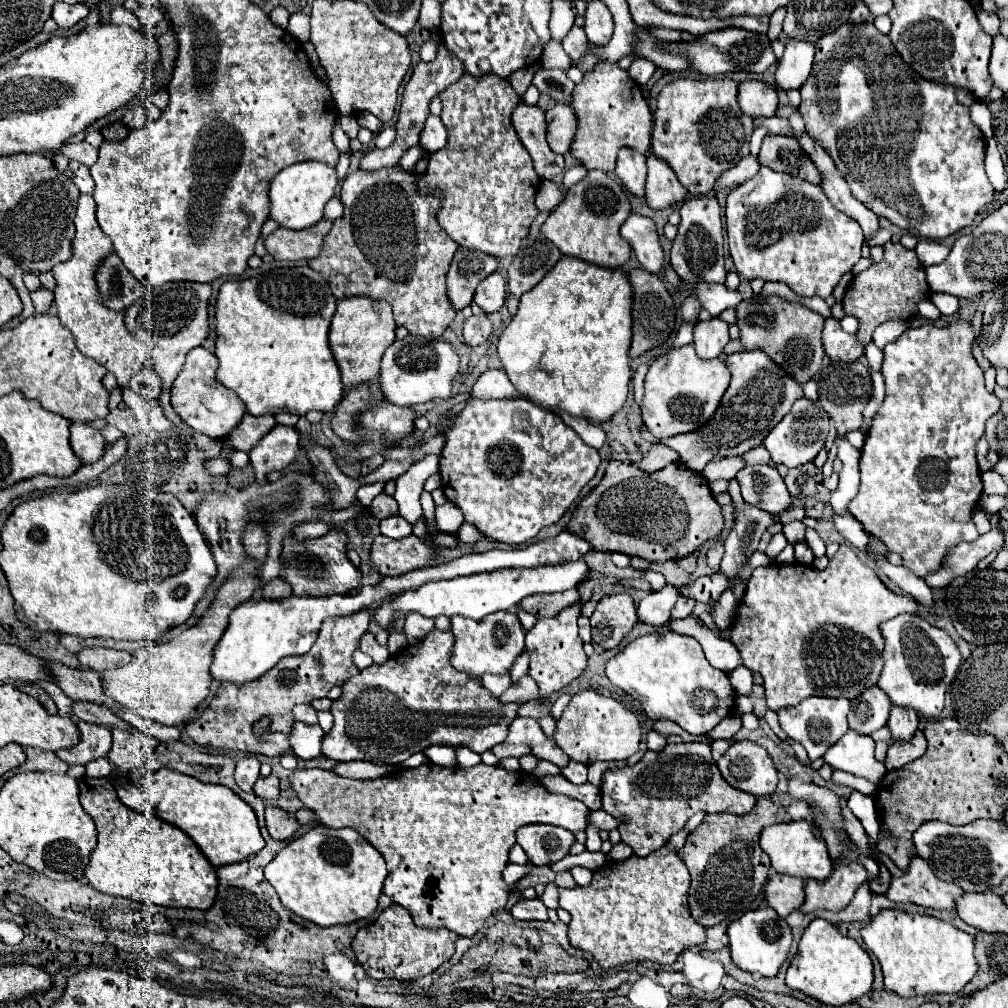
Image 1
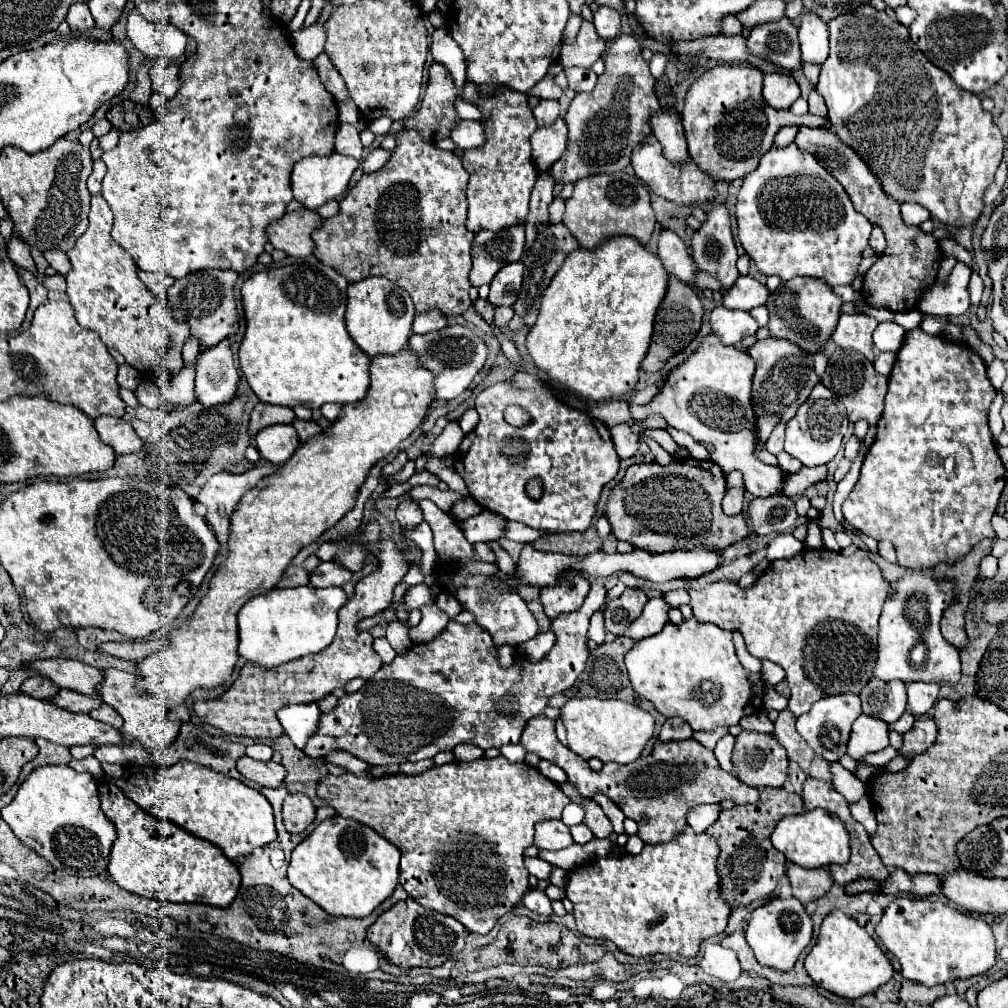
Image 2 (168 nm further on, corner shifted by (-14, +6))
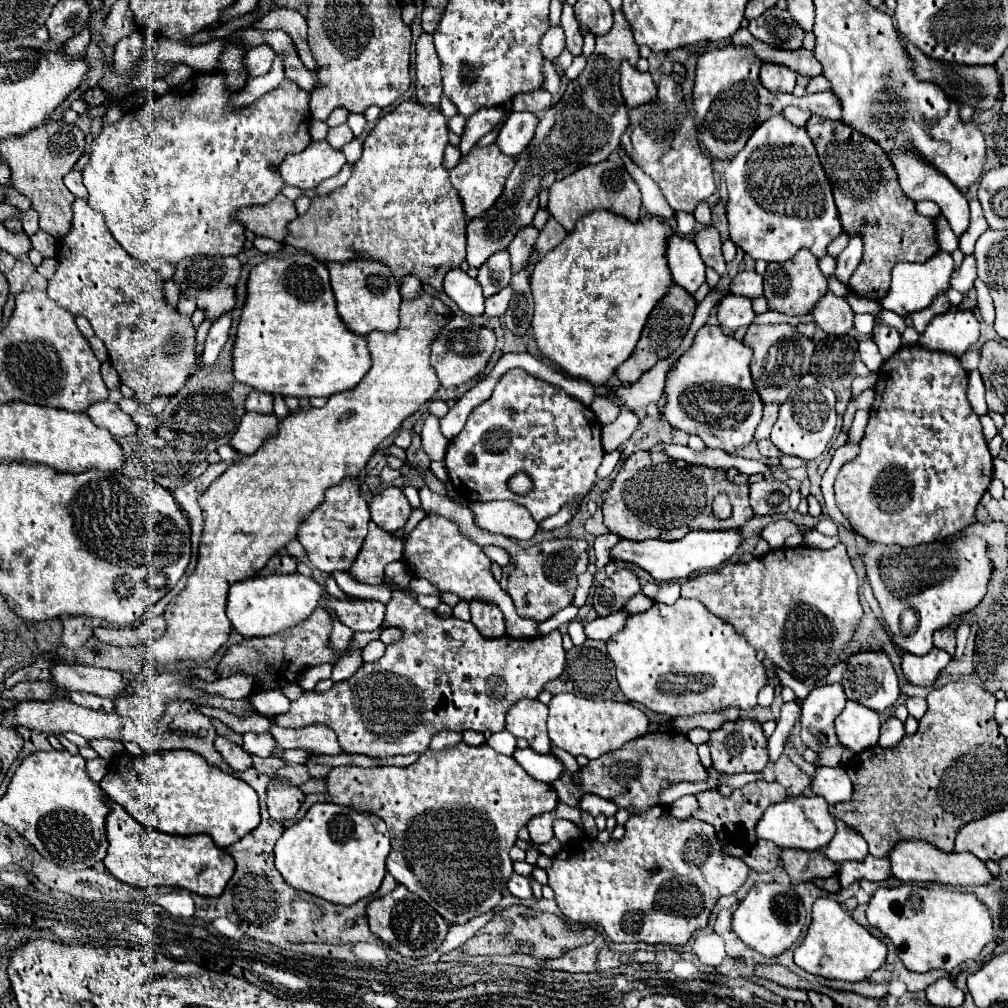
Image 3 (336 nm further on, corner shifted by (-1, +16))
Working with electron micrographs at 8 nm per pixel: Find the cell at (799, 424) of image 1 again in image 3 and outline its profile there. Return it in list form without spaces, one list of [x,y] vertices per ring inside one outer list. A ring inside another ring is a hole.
[[[812,374],[802,376],[798,388],[790,392],[788,400],[780,406],[780,416],[772,428],[770,440],[774,446],[780,448],[782,454],[798,456],[804,460],[814,460],[824,454],[828,448],[834,428],[836,428],[836,408],[834,408],[836,396],[830,388],[818,384],[818,380]]]

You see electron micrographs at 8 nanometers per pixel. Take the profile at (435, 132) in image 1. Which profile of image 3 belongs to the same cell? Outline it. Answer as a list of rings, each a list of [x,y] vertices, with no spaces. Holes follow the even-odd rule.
[[[482,108],[476,114],[472,114],[468,118],[466,132],[464,132],[462,142],[460,142],[460,154],[462,154],[462,158],[468,156],[468,152],[472,150],[472,146],[474,146],[474,142],[478,138],[482,138],[484,134],[492,132],[506,118],[508,118],[508,110],[504,110],[504,108]]]

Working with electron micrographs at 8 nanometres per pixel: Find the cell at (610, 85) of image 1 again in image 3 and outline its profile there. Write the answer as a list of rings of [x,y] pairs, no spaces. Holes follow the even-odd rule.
[[[614,12],[614,26],[608,34],[596,36],[596,48],[588,56],[588,64],[584,72],[572,80],[560,98],[546,114],[544,120],[538,122],[534,140],[530,140],[528,148],[524,148],[510,176],[506,178],[506,188],[498,200],[518,200],[518,202],[496,202],[488,212],[476,216],[468,222],[468,254],[466,260],[472,268],[480,268],[492,254],[506,250],[514,240],[516,232],[524,226],[532,224],[532,218],[538,210],[538,194],[540,190],[550,188],[554,182],[566,178],[568,174],[580,170],[588,164],[604,162],[620,144],[622,132],[628,128],[628,108],[620,94],[620,74],[618,66],[622,60],[636,64],[640,58],[638,44],[630,32],[630,24],[622,12]]]

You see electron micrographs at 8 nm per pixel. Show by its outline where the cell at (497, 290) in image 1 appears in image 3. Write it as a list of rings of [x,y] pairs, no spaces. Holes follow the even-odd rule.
[[[502,250],[502,252],[496,252],[494,256],[490,256],[490,260],[486,260],[486,264],[480,266],[476,280],[480,282],[480,286],[484,290],[484,296],[490,298],[498,290],[508,286],[510,278],[512,278],[510,256],[508,256],[506,250]]]

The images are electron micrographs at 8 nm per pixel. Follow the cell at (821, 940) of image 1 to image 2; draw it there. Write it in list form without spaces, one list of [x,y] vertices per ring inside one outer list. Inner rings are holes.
[[[837,910],[825,916],[817,944],[805,958],[805,970],[815,984],[843,998],[861,998],[865,994],[873,994],[893,976],[893,966],[875,940],[851,916]]]

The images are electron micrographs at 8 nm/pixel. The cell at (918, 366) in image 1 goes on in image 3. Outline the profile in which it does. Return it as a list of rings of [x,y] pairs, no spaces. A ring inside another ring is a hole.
[[[910,346],[900,348],[882,364],[860,454],[840,468],[834,482],[836,506],[856,534],[888,546],[918,546],[954,536],[976,522],[974,510],[992,480],[992,456],[982,436],[980,420],[968,404],[966,388],[968,376],[960,360],[946,352]]]

